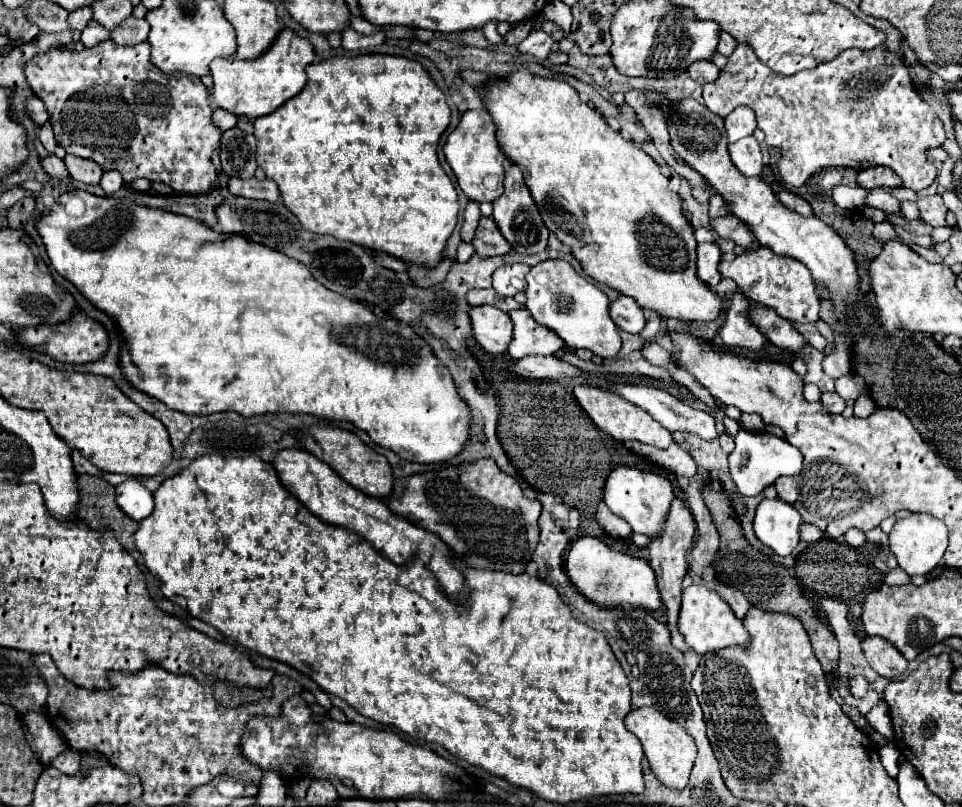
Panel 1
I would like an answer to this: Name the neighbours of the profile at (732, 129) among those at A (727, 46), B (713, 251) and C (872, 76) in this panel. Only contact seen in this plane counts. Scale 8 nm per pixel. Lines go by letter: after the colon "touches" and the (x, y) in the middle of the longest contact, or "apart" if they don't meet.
A: apart
B: apart
C: touches (747, 107)

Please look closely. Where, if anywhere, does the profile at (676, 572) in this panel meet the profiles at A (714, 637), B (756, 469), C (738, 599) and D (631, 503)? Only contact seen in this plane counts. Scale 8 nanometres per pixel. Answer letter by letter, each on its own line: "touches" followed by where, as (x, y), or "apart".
A: touches (677, 622)
B: apart
C: apart
D: touches (665, 520)

